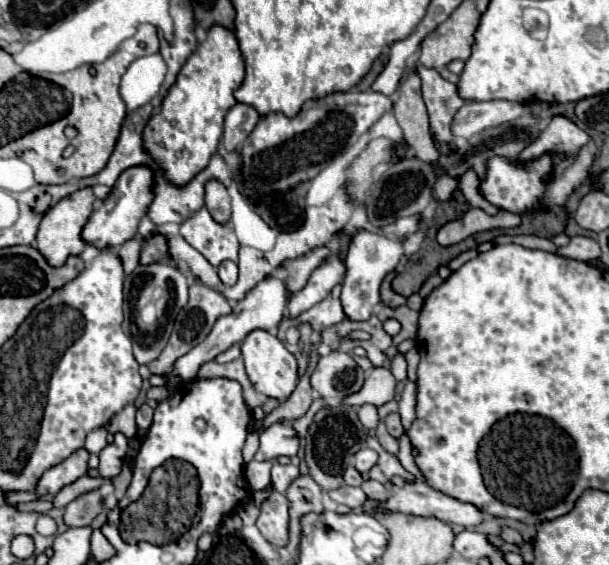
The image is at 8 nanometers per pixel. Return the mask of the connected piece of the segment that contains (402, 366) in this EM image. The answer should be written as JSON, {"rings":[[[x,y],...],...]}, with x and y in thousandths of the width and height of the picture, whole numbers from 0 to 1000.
{"rings":[[[652,625],[649,635],[642,639],[642,660],[649,664],[652,674],[668,671],[668,642],[665,642],[665,632],[658,625]]]}

